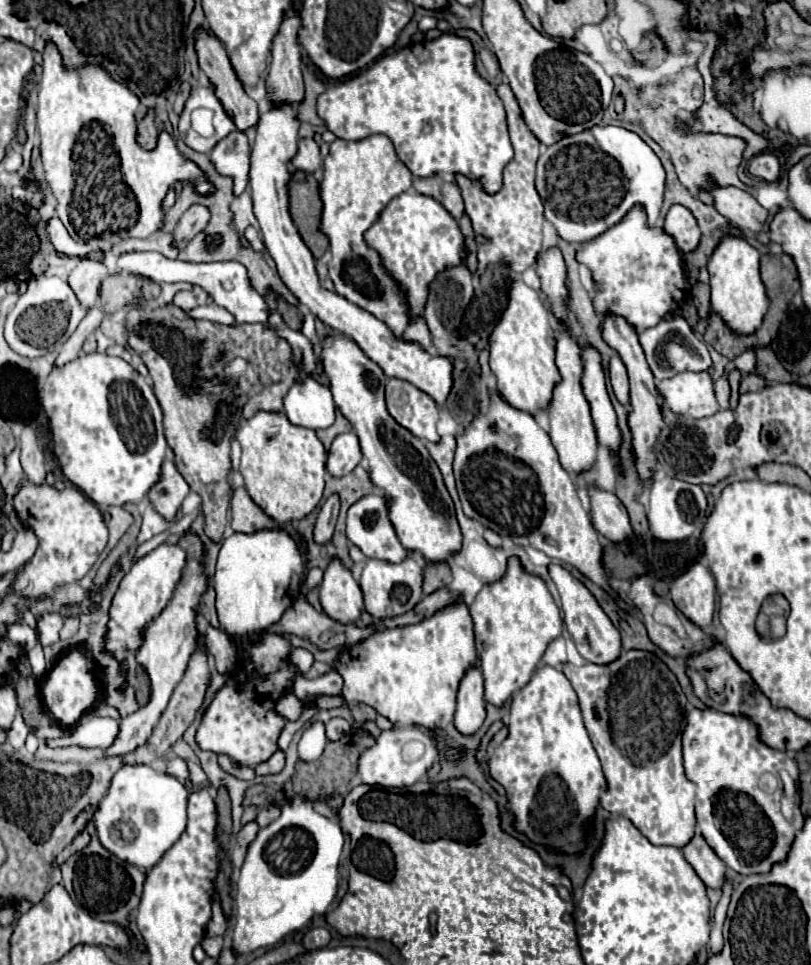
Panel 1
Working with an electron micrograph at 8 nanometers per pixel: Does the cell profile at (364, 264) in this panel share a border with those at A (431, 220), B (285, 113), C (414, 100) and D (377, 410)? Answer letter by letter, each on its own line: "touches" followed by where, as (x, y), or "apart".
A: touches (380, 254)
B: touches (362, 308)
C: touches (389, 140)
D: apart

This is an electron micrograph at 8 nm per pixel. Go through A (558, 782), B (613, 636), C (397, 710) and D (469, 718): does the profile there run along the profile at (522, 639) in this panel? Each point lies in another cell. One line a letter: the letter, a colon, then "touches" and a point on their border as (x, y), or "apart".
A: touches (527, 683)
B: touches (562, 617)
C: touches (470, 614)
D: touches (482, 682)

